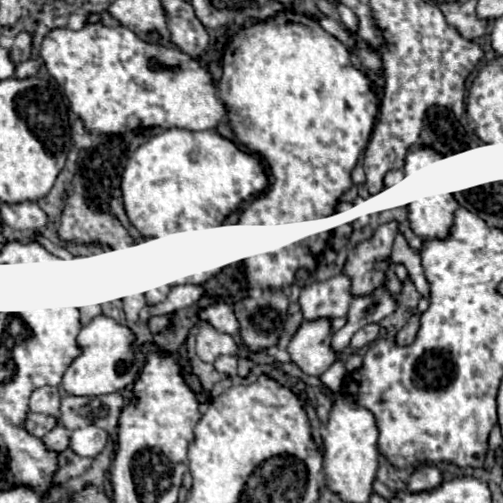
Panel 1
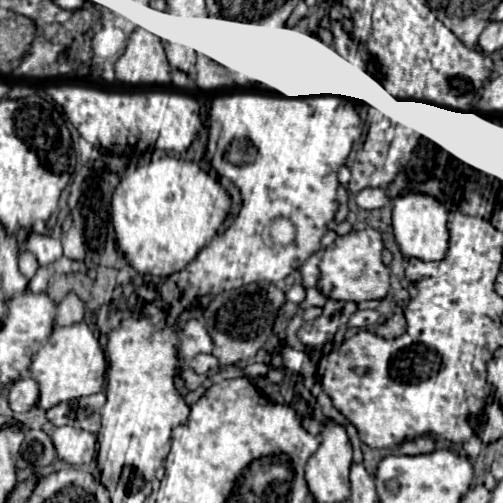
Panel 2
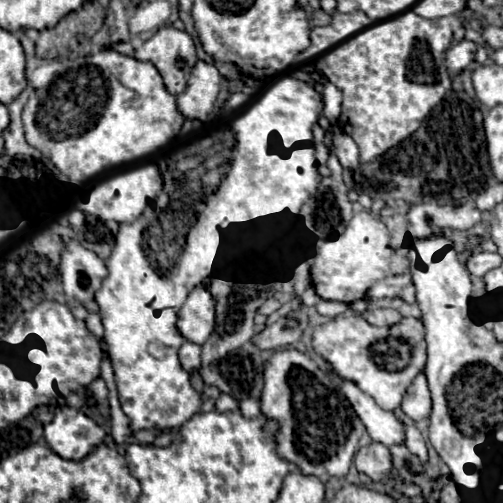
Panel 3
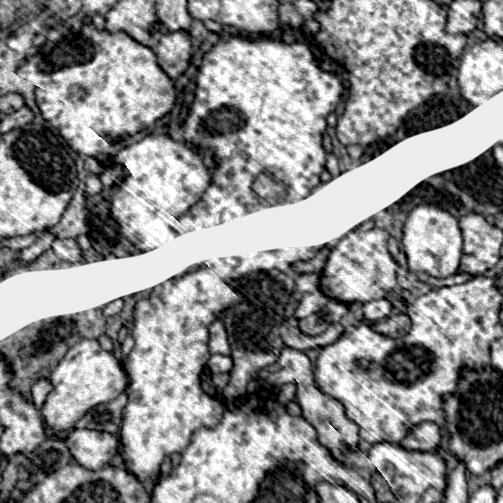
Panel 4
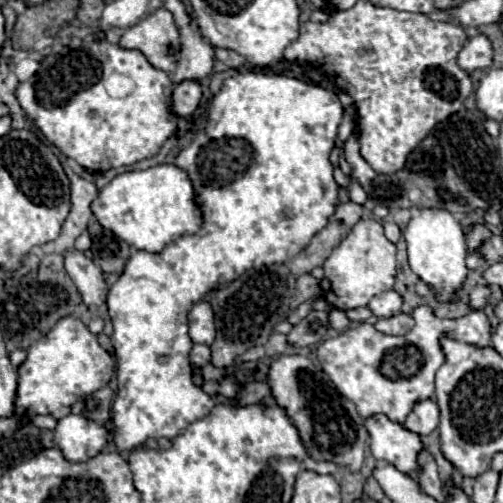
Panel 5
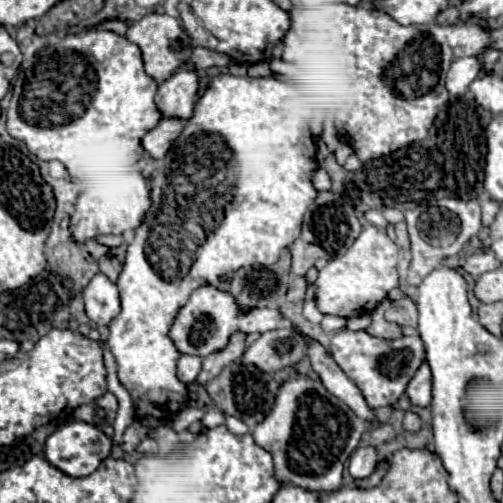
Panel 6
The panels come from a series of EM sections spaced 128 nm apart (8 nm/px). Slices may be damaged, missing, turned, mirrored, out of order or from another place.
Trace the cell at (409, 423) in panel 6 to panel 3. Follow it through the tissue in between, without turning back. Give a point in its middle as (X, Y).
(417, 443)

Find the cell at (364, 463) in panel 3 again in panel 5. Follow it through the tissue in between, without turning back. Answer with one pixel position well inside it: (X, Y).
(404, 492)

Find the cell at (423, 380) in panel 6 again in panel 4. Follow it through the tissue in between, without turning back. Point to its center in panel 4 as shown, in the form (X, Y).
(427, 437)

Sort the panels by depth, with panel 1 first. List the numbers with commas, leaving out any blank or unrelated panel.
1, 2, 4, 5, 3, 6

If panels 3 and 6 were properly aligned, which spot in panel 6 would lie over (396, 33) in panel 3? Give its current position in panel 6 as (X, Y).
(403, 43)

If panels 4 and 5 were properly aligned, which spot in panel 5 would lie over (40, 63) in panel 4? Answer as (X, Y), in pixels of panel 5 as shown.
(52, 78)

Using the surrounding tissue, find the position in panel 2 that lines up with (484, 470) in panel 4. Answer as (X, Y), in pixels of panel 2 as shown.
(482, 460)

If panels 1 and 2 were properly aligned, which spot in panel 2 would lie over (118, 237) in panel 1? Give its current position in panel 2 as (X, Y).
(114, 269)

